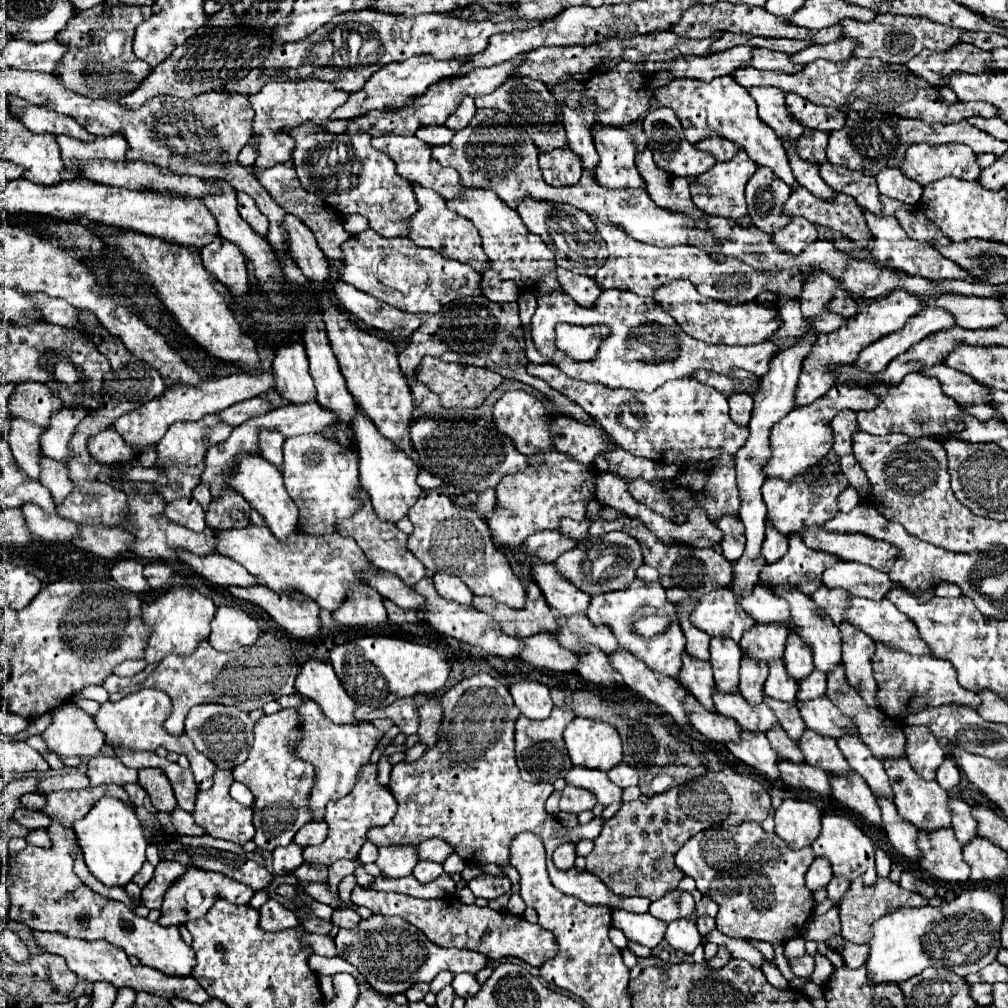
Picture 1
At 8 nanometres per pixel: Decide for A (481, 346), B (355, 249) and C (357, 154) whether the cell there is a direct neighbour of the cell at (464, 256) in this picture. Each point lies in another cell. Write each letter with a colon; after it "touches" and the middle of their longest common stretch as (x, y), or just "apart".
A: apart
B: touches (444, 255)
C: touches (415, 212)

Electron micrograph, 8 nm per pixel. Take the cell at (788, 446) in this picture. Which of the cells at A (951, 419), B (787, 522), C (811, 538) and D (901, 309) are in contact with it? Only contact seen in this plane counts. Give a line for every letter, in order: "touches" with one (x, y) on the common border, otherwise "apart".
A: touches (876, 403)
B: touches (818, 461)
C: apart
D: touches (816, 399)

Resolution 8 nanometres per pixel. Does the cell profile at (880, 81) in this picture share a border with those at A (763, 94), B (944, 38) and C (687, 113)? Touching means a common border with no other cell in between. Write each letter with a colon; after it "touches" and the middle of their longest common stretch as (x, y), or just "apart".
A: touches (767, 86)
B: touches (879, 59)
C: touches (739, 83)

